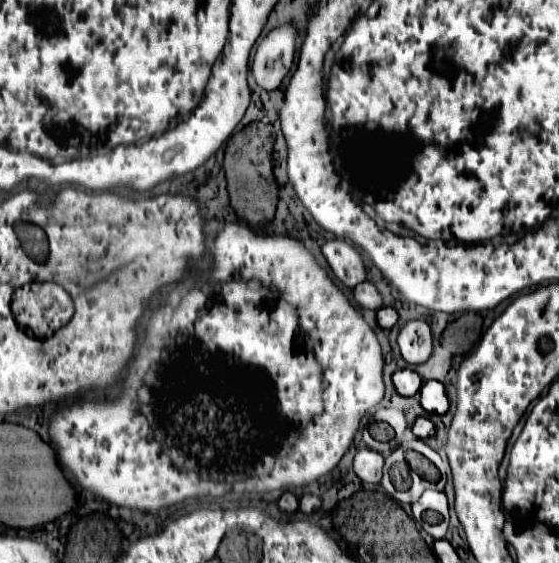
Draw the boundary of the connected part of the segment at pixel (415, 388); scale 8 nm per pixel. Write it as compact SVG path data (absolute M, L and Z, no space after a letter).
M401 369L401 371L393 373L393 383L395 383L395 389L399 391L399 395L415 397L423 385L423 379L411 369Z

